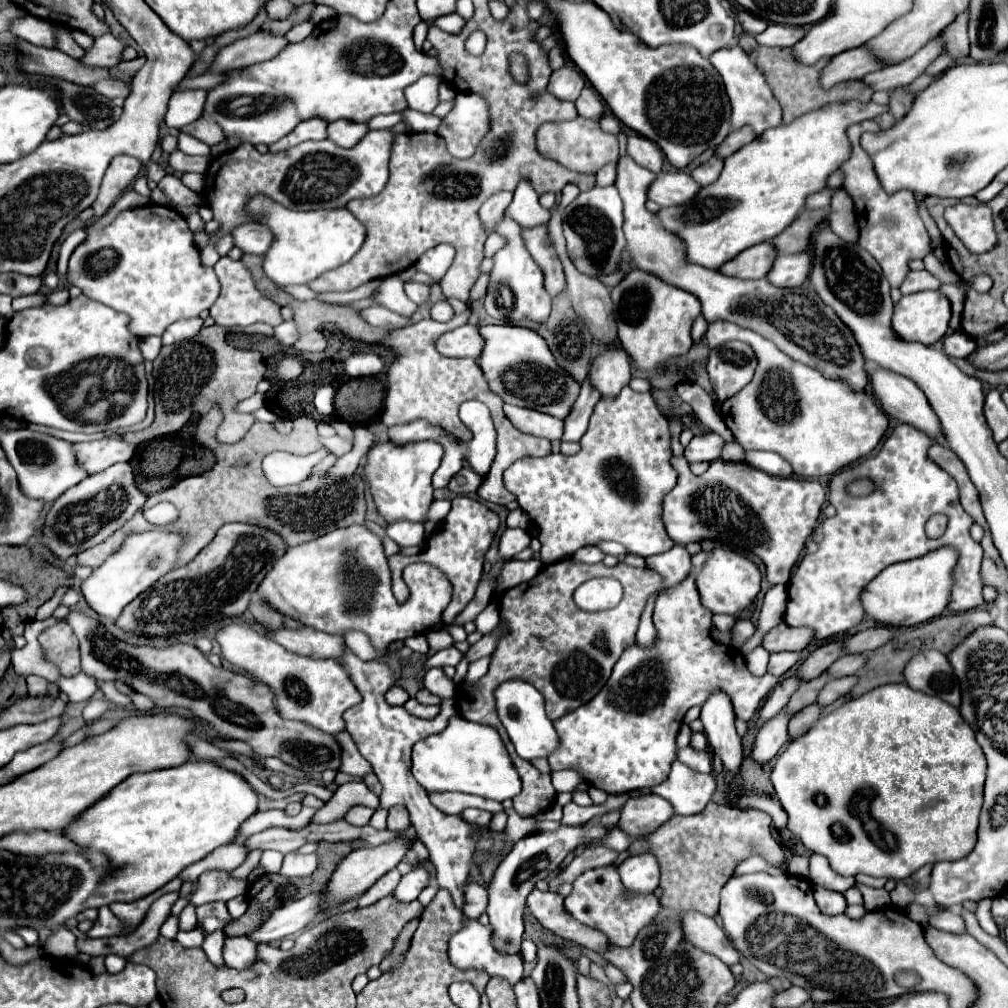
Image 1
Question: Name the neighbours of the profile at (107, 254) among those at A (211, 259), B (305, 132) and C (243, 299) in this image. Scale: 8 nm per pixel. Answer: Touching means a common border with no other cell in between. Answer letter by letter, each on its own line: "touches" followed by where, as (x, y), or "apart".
A: touches (200, 261)
B: apart
C: touches (219, 287)

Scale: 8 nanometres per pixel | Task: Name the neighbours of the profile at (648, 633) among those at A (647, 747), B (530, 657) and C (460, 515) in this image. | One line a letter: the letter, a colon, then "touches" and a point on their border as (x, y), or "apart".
A: touches (654, 627)
B: touches (641, 615)
C: apart

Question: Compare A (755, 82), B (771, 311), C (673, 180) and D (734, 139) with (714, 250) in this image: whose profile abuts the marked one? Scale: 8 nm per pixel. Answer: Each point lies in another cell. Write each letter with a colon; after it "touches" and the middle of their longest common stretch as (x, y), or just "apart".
A: touches (769, 128)
B: touches (683, 244)
C: touches (684, 202)
D: touches (740, 148)

